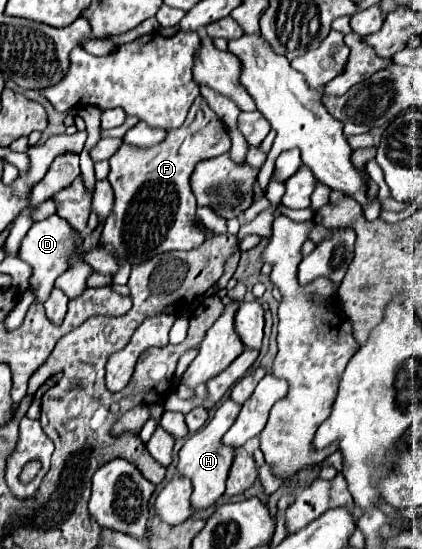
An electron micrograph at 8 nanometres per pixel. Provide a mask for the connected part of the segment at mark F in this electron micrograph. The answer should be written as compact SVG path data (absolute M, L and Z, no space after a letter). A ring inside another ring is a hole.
M198 96L180 128L168 130L166 138L152 148L122 144L110 158L108 182L114 190L114 208L108 214L100 242L110 244L118 258L140 264L152 254L170 250L192 250L204 242L196 224L196 198L190 188L190 174L196 164L230 150L230 138L208 102Z

